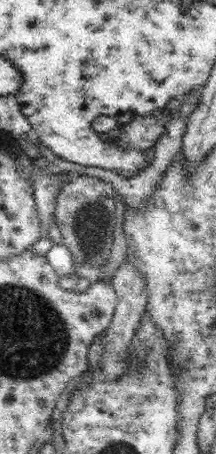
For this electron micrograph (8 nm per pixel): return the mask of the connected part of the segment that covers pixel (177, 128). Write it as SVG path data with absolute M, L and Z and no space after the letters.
M171 116L171 118L167 120L167 124L165 124L165 130L163 130L165 134L161 134L159 140L157 140L157 144L155 144L155 158L153 158L151 166L147 166L141 174L137 174L137 176L133 176L133 178L125 178L125 176L121 176L121 174L117 174L115 170L105 170L105 168L97 168L97 166L79 166L79 164L75 164L75 162L69 162L69 160L63 160L63 158L55 156L55 154L53 154L51 150L47 150L41 142L39 142L39 146L41 146L41 152L43 152L43 156L47 158L47 162L51 162L53 166L57 166L63 174L75 172L75 176L87 174L87 176L93 176L93 178L111 182L113 188L115 188L115 192L117 192L117 196L121 198L121 204L125 206L125 210L127 210L131 216L141 216L141 214L145 212L145 208L149 206L151 196L157 192L159 184L163 182L163 176L167 174L167 168L171 168L171 164L175 162L175 158L183 152L185 126L187 126L187 116Z

